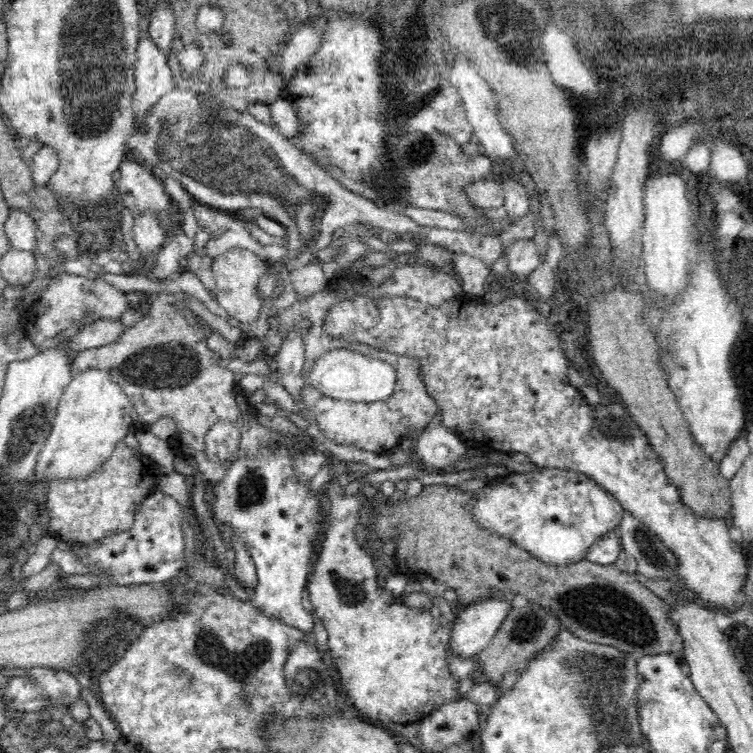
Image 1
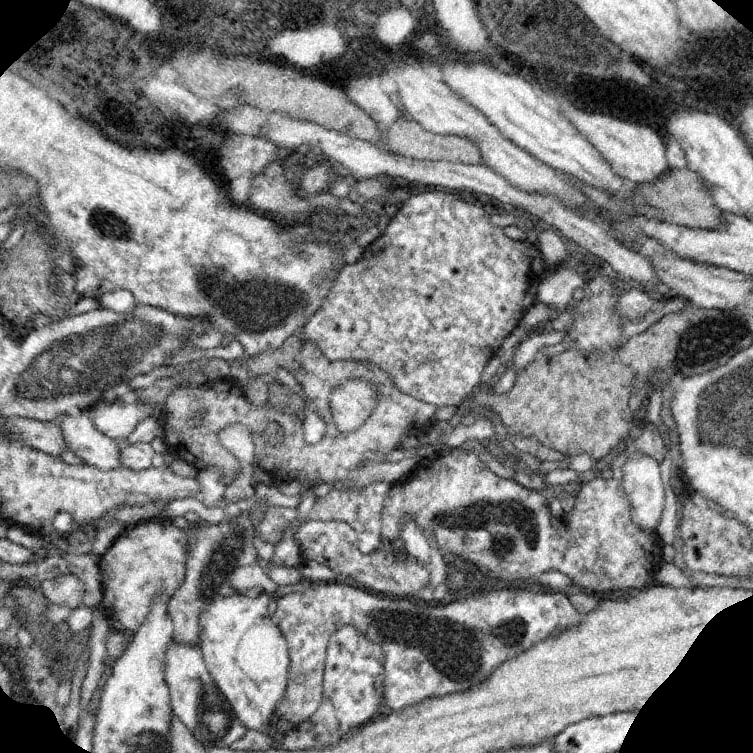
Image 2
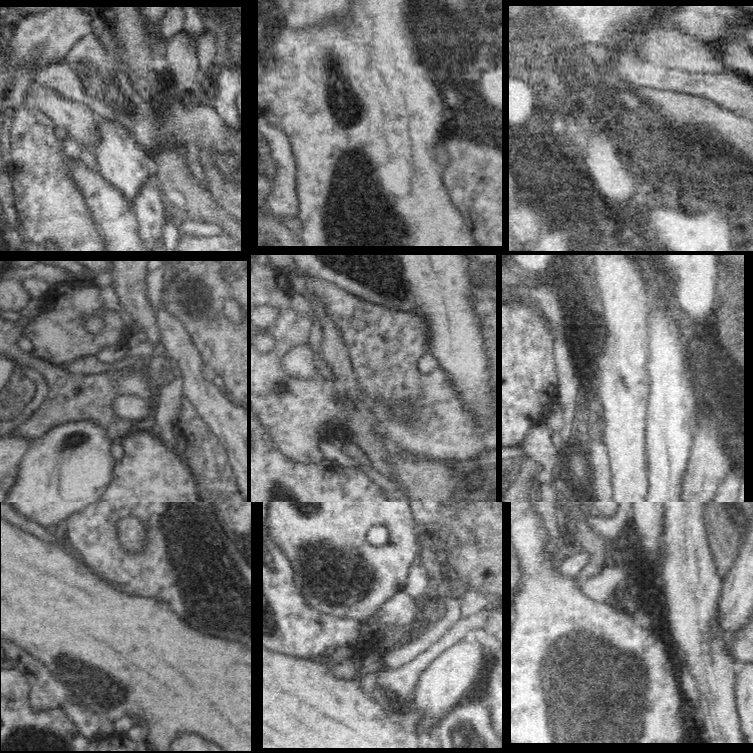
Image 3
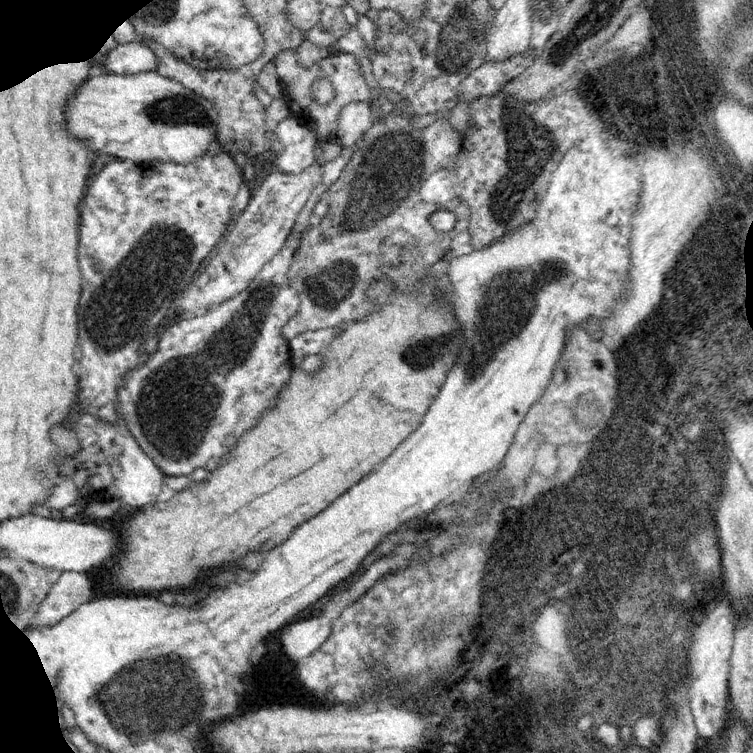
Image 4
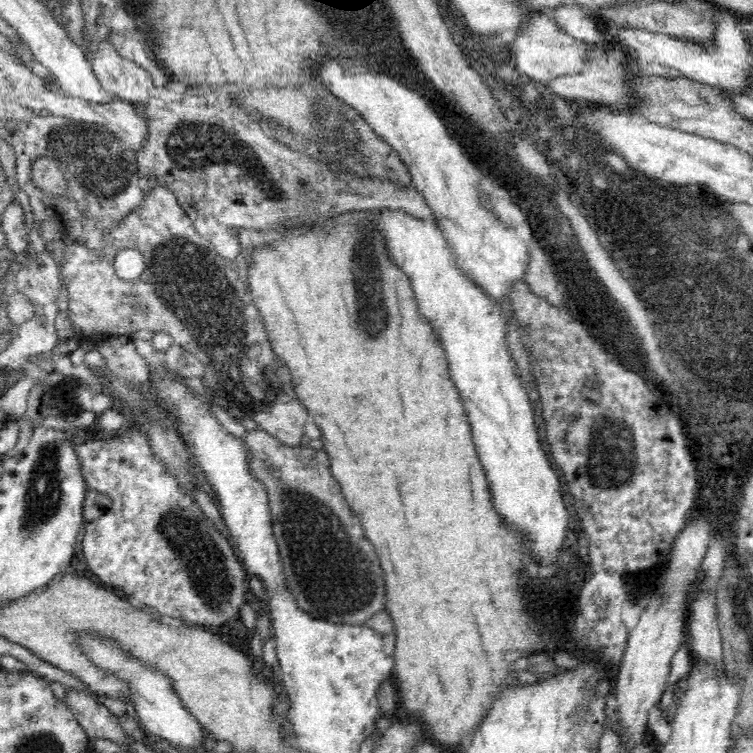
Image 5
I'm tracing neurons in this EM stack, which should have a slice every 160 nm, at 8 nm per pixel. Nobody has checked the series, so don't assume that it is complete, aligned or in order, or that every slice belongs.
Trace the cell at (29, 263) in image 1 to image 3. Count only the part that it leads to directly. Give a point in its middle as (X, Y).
(10, 295)

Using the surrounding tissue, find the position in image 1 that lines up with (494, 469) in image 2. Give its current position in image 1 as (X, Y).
(378, 526)

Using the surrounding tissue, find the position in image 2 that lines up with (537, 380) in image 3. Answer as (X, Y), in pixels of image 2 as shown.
(484, 244)

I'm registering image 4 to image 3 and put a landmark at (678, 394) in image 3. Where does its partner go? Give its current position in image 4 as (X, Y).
(487, 668)

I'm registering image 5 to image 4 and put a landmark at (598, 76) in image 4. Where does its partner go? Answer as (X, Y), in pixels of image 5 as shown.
(188, 54)

